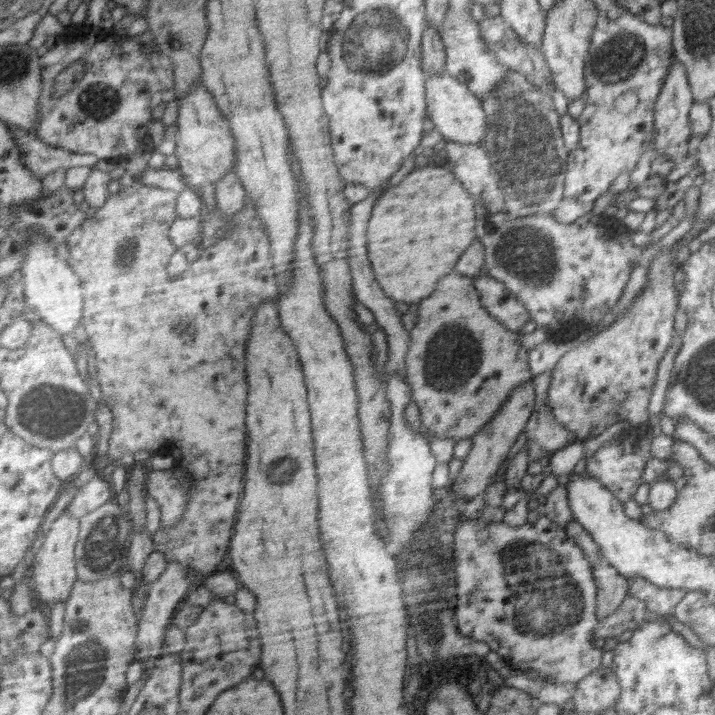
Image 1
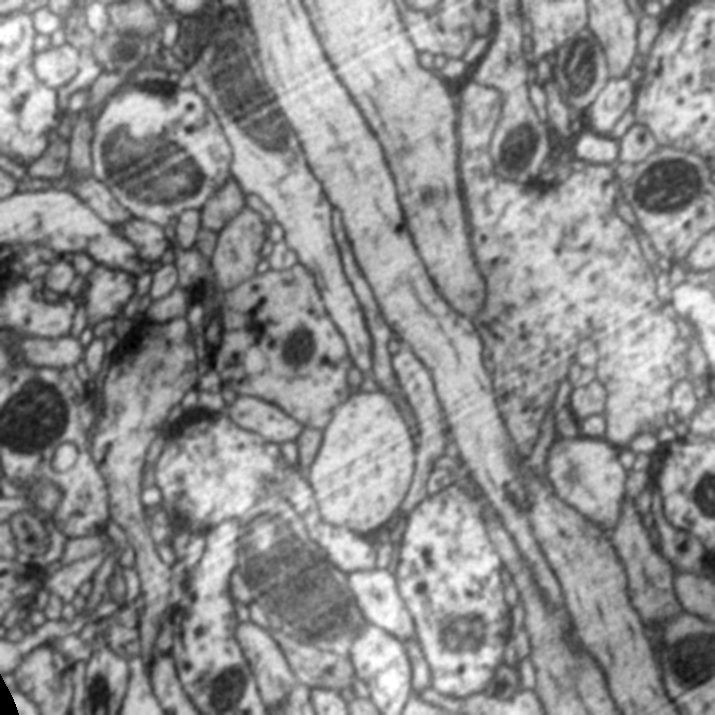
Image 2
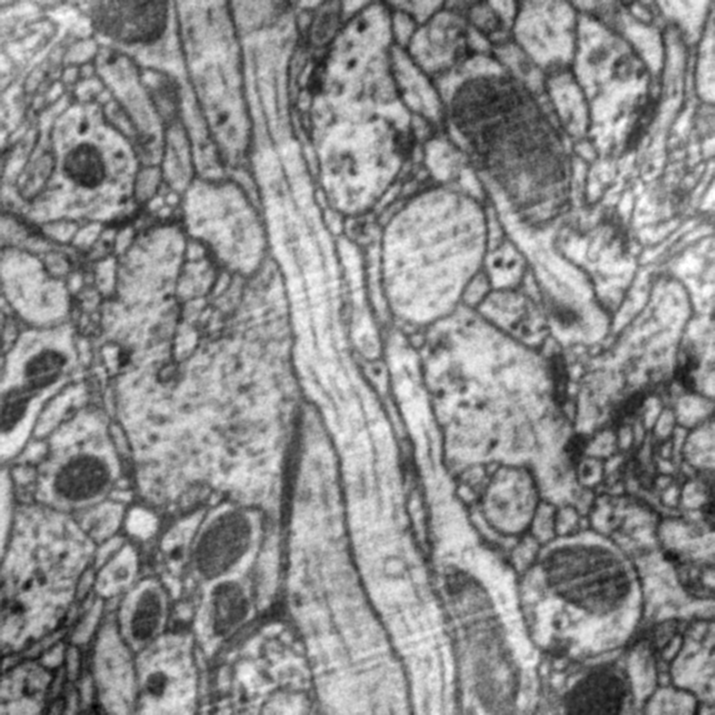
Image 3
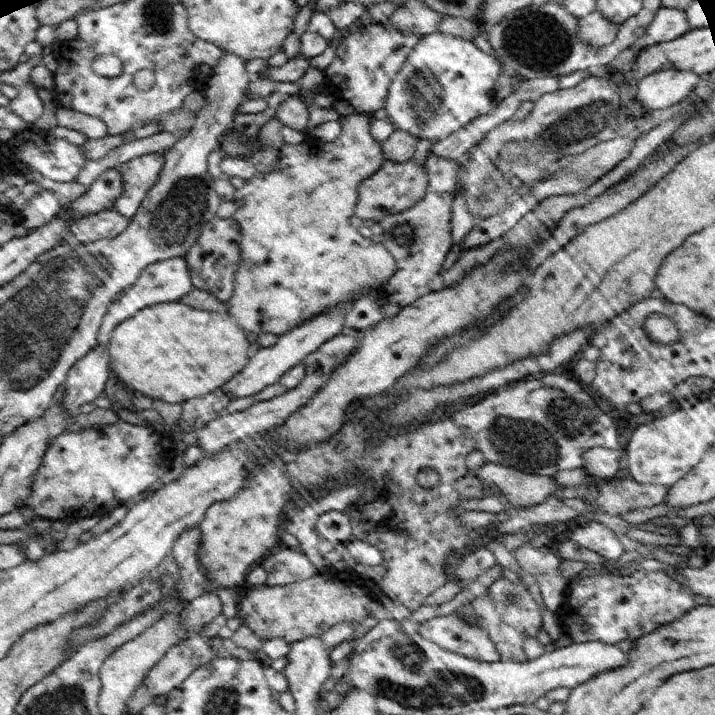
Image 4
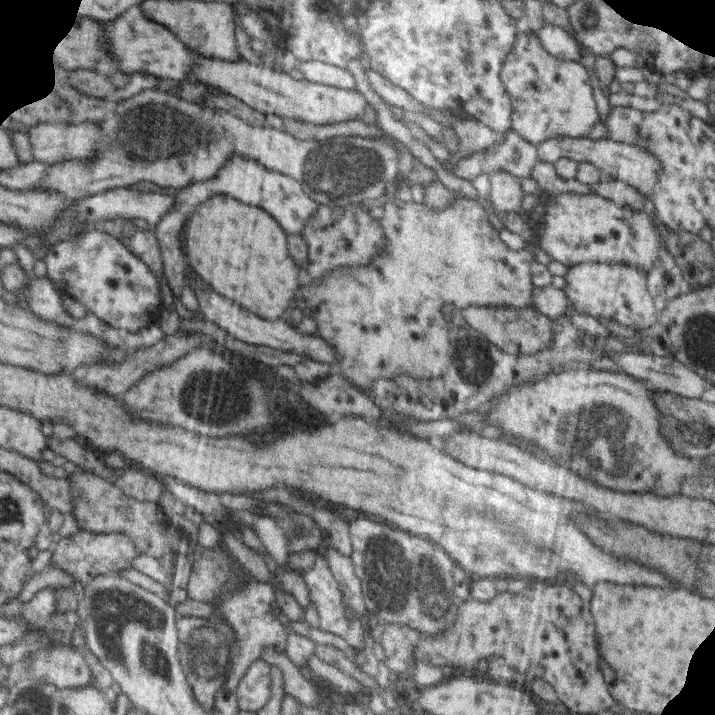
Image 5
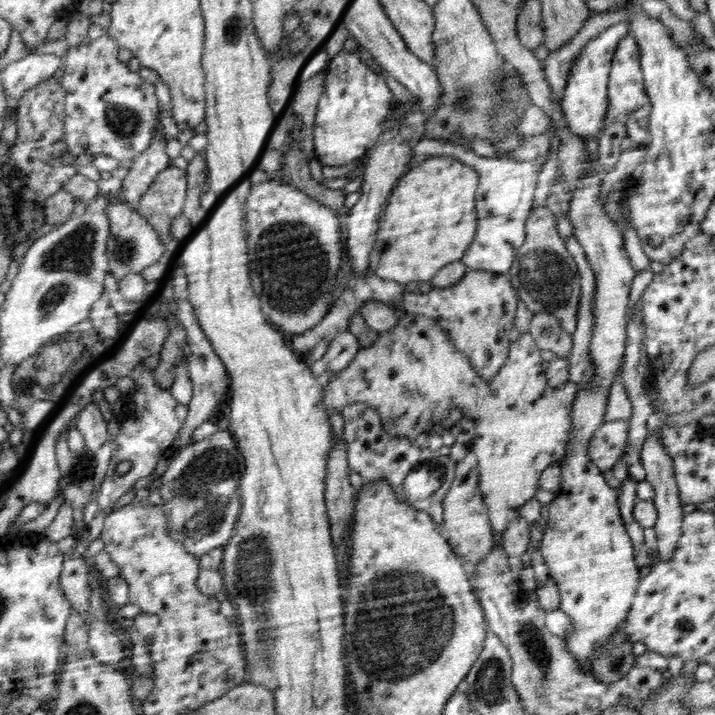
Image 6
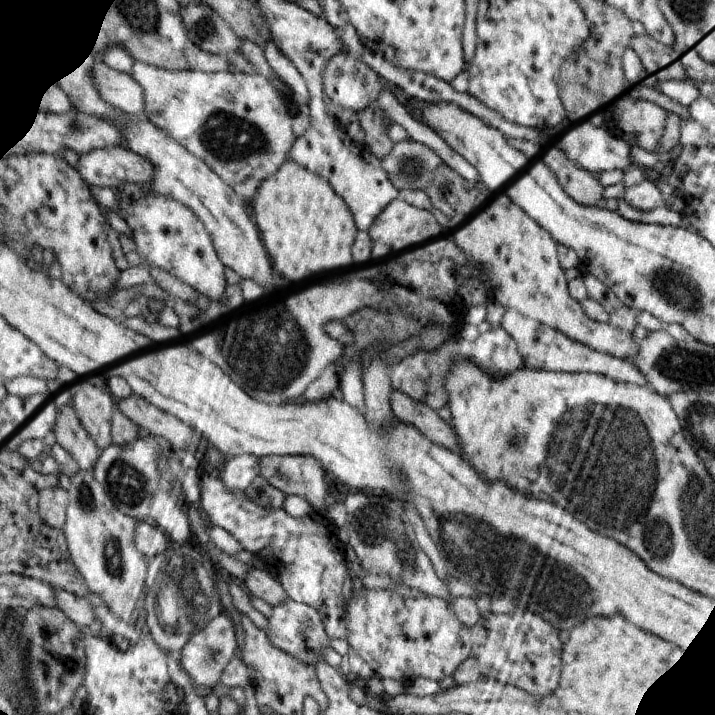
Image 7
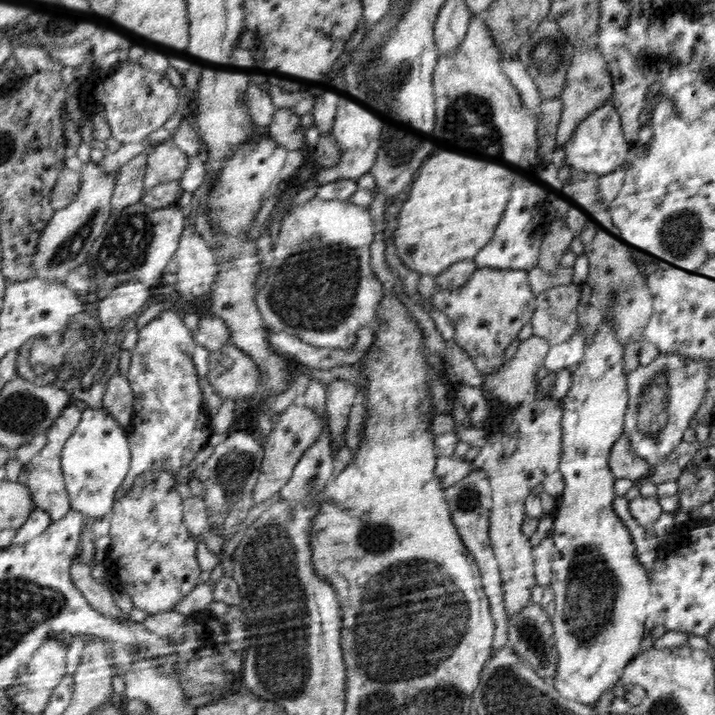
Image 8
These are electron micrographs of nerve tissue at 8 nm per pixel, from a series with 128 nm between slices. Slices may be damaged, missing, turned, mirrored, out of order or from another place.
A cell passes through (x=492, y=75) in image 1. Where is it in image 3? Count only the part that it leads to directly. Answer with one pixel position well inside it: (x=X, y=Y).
(x=440, y=44)

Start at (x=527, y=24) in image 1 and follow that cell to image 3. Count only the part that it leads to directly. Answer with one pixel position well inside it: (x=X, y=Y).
(x=502, y=0)

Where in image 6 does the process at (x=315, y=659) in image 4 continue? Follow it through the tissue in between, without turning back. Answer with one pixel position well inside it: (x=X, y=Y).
(x=135, y=245)

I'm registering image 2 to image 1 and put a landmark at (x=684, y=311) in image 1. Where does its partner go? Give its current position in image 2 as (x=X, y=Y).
(x=90, y=464)

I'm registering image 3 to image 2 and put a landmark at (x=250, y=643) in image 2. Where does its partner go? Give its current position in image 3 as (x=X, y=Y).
(x=568, y=98)

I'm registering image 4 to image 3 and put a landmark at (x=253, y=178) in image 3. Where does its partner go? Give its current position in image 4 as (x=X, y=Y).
(x=172, y=548)

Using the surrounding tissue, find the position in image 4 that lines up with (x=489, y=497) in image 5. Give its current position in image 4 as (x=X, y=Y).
(x=519, y=308)

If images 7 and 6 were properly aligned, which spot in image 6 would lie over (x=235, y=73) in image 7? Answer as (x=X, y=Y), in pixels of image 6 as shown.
(x=519, y=76)

